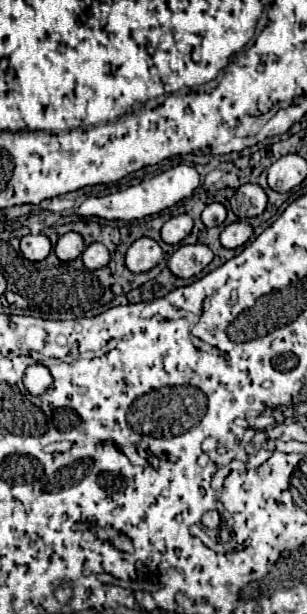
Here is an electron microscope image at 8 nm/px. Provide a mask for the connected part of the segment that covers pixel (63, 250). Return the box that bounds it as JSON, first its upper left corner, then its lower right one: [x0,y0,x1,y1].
[54,232,84,262]

